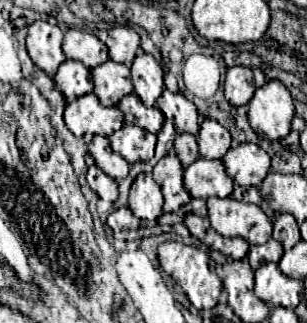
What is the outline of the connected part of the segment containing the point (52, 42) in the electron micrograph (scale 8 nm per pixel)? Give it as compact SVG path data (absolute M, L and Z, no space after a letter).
M33 22L27 34L27 52L35 66L39 66L47 76L55 76L65 54L61 50L63 32L57 24L51 22Z

